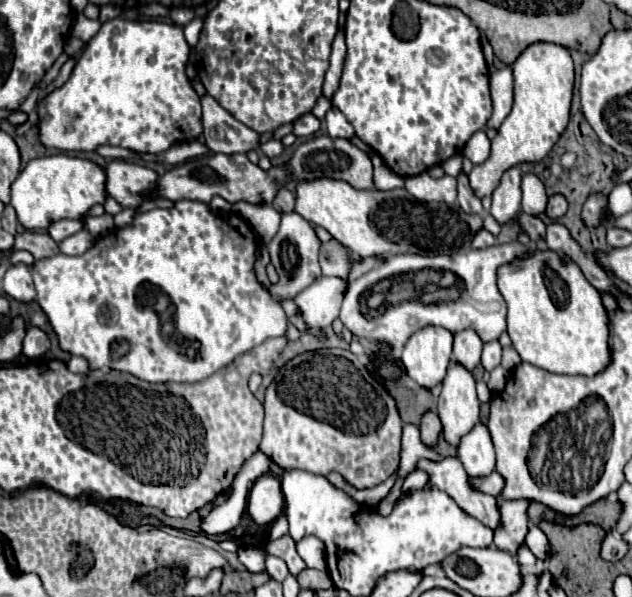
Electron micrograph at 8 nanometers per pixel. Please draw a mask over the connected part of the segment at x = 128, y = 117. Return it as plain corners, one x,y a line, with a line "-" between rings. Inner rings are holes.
152,19
106,21
86,43
70,79
38,101
40,143
60,151
96,151
102,145
118,145
142,153
162,153
176,141
196,141
202,135
202,111
200,97
186,75
188,55
190,45
178,25

